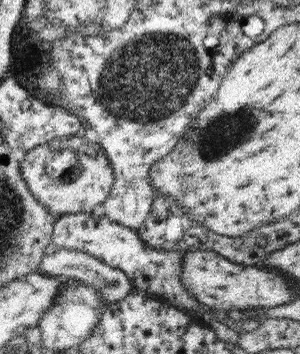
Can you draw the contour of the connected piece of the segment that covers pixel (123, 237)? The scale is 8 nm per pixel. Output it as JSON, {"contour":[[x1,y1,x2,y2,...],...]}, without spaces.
{"contour":[[100,210,93,213,76,213,57,216,51,235,51,249,66,249,84,252,126,273,135,288,149,294,160,294,172,307,198,316,207,316,202,306,184,289,180,283,180,262,184,253,153,249,141,244,134,229,112,222]]}

